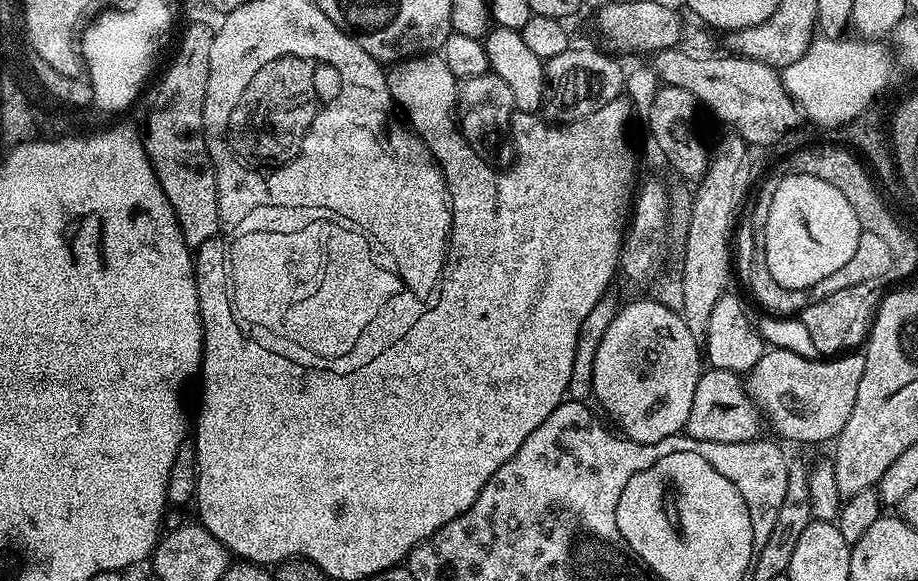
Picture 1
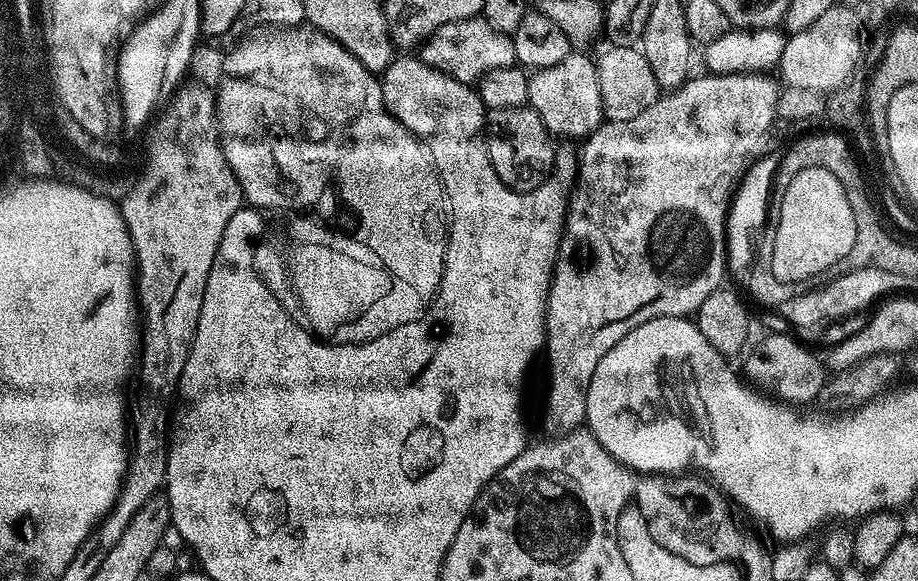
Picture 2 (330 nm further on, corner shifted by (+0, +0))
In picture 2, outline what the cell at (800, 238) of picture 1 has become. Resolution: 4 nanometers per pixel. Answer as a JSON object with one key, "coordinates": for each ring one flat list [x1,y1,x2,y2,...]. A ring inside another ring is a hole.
{"coordinates":[[803,169,795,174,781,202,776,237,772,244,772,273,782,282,807,280,829,269,832,260,844,255,852,244,851,212,840,185,830,171]]}

